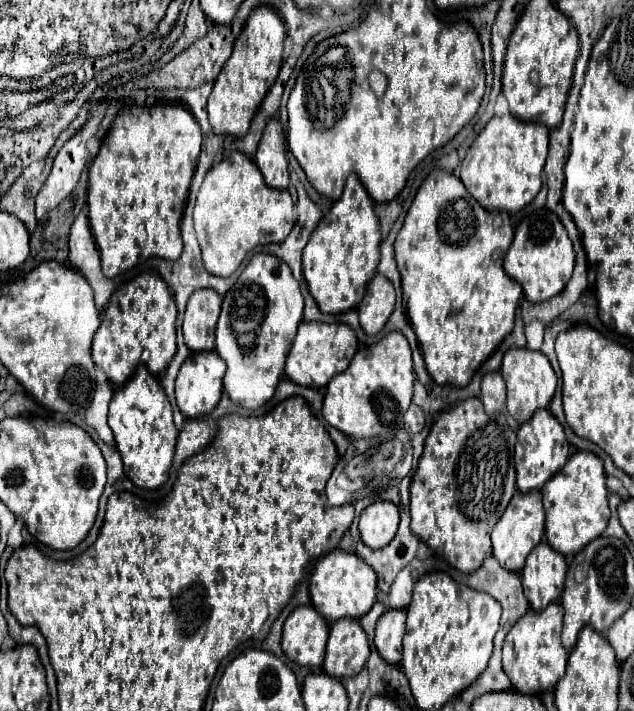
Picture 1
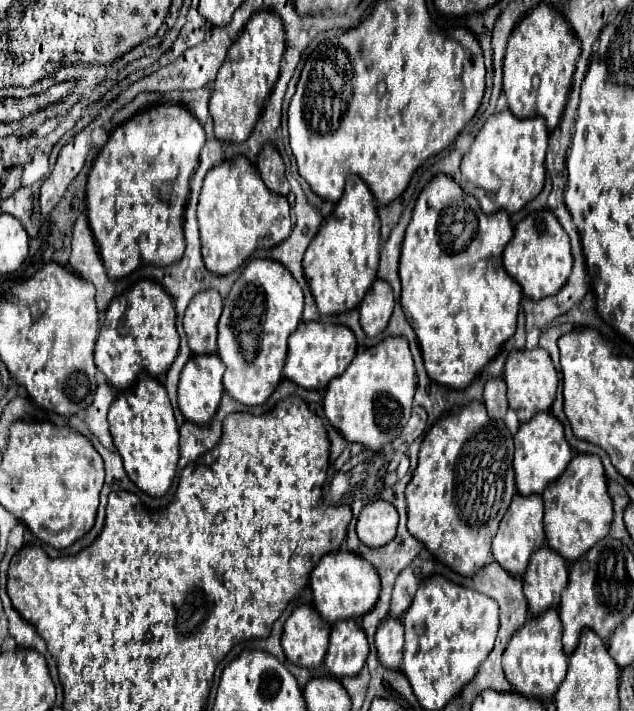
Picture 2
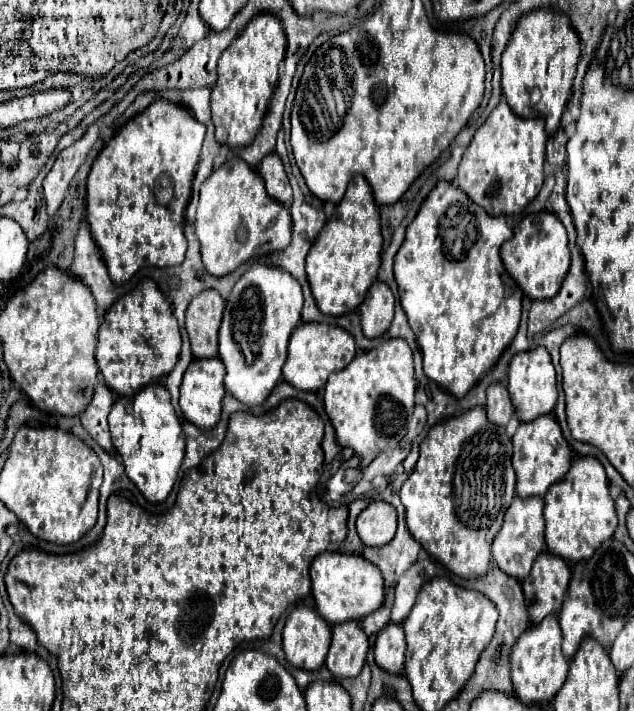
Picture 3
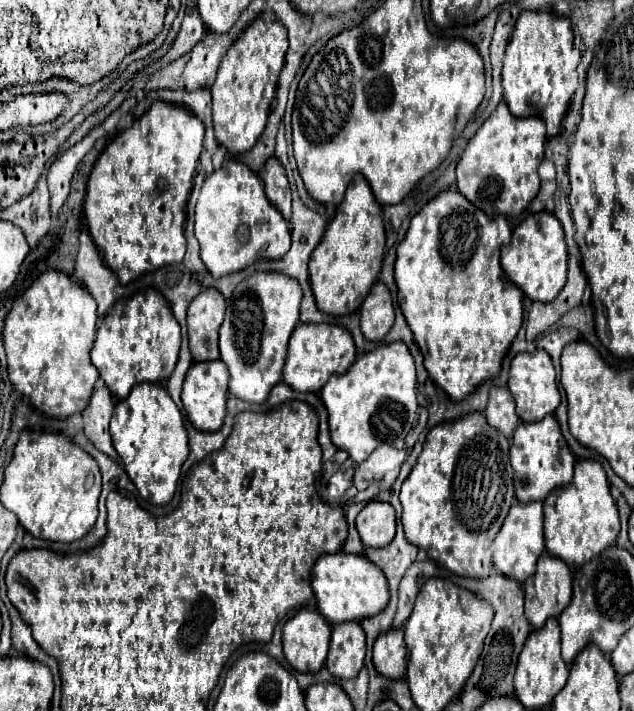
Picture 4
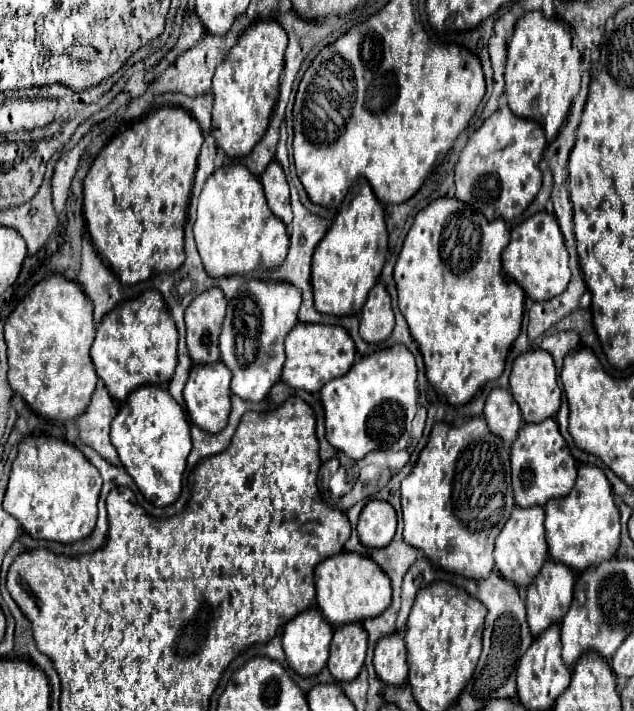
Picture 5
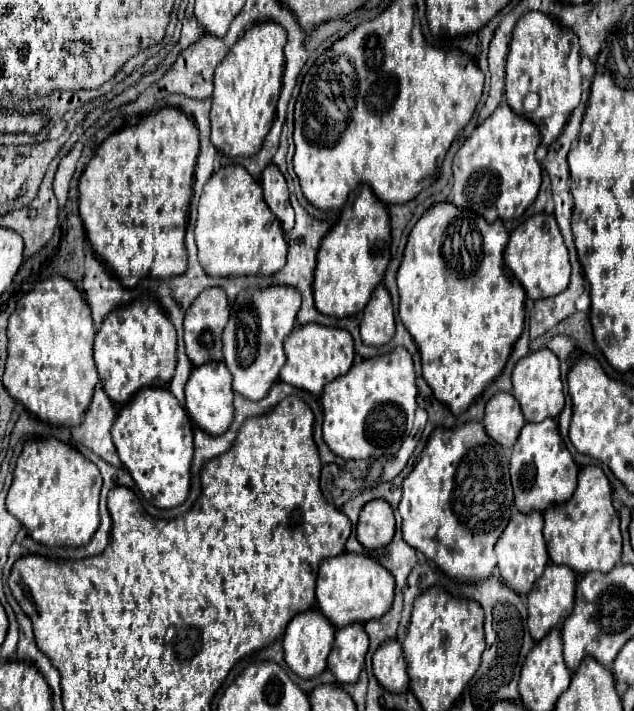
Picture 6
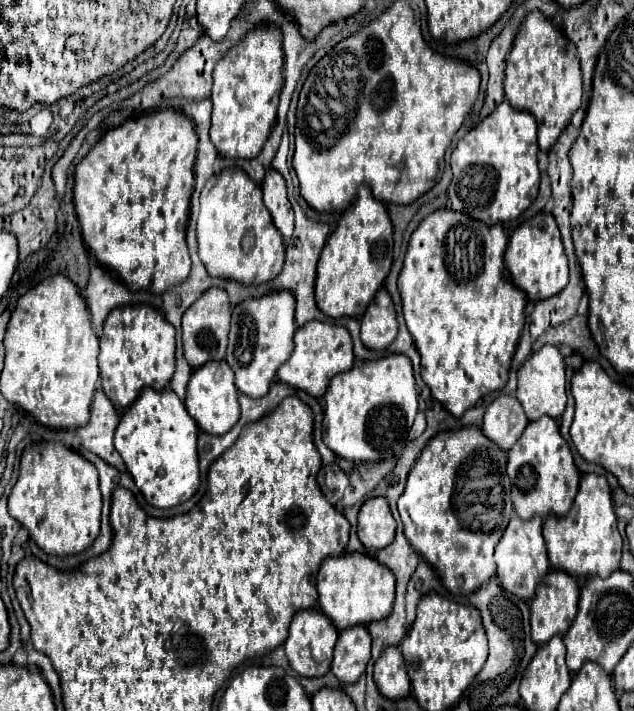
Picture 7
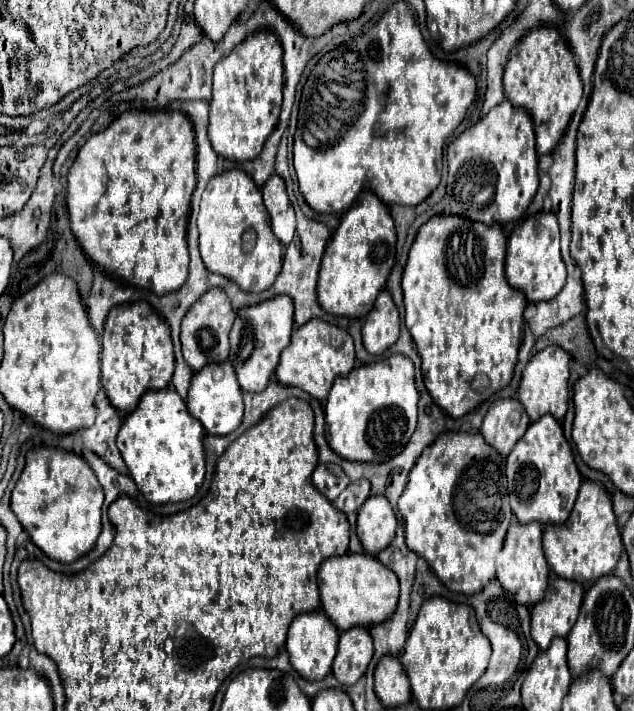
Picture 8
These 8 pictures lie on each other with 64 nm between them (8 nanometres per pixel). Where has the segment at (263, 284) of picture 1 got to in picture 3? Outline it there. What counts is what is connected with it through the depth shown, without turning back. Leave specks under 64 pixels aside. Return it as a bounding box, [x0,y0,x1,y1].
[220,264,302,404]

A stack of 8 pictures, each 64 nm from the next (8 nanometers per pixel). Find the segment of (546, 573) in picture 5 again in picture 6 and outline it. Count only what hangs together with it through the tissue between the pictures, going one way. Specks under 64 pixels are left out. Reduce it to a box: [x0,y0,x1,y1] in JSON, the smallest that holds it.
[528,564,576,642]

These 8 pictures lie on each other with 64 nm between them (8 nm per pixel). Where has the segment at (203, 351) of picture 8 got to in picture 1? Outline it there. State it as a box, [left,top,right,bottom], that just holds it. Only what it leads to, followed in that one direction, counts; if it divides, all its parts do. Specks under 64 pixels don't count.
[184,290,222,352]

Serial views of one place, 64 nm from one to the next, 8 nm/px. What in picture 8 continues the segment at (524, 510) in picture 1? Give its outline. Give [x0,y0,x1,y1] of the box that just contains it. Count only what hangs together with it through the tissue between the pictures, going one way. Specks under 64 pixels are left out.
[496,520,548,606]

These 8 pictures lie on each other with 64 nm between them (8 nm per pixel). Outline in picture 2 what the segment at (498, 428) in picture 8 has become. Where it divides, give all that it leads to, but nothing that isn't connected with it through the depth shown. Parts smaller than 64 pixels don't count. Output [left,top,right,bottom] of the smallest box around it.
[484,378,508,418]

